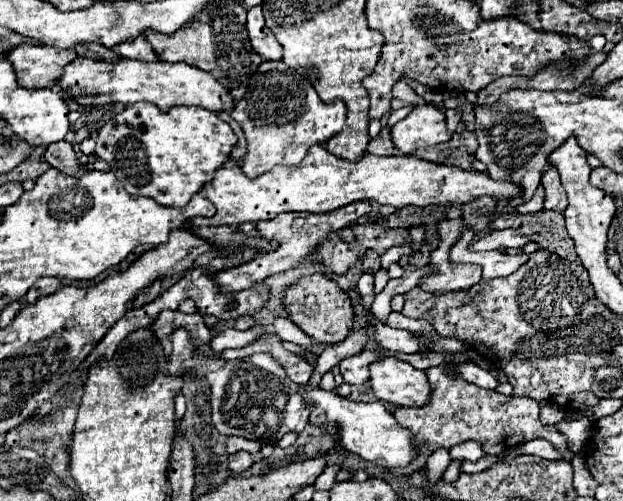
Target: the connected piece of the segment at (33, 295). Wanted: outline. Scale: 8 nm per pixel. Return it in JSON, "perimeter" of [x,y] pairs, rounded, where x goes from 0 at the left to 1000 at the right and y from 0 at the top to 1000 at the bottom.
{"perimeter":[[[64,555],[42,587],[42,607],[55,607],[67,591],[80,591],[96,575],[96,555]]]}

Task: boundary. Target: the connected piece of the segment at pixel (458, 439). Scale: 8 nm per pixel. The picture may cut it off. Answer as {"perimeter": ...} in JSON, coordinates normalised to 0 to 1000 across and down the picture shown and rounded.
{"perimeter":[[[726,719],[706,731],[684,739],[690,770],[693,770],[693,798],[677,814],[639,814],[632,822],[636,838],[661,858],[665,886],[671,894],[700,898],[706,890],[726,894],[748,878],[764,878],[774,886],[777,906],[803,906],[831,886],[841,886],[857,874],[883,878],[915,922],[918,902],[909,890],[909,874],[892,858],[892,850],[873,850],[864,834],[864,802],[854,794],[831,794],[831,790],[809,790],[796,778],[777,778],[758,762],[738,754],[729,735],[745,727],[748,719]]]}

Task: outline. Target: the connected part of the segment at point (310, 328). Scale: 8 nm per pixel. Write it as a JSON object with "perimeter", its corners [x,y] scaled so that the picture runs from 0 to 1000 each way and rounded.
{"perimeter":[[[501,547],[485,555],[478,567],[465,571],[456,583],[456,603],[462,619],[462,635],[498,675],[504,675],[514,687],[543,687],[549,683],[565,651],[568,651],[568,611],[555,583],[543,575],[536,559],[526,559],[517,547]]]}

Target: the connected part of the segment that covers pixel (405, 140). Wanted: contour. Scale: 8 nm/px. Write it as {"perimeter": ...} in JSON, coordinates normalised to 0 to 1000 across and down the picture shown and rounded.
{"perimeter":[[[687,208],[668,212],[655,236],[642,240],[629,255],[629,283],[645,307],[658,307],[677,291],[719,283],[722,275],[726,263],[716,255],[713,224]]]}

